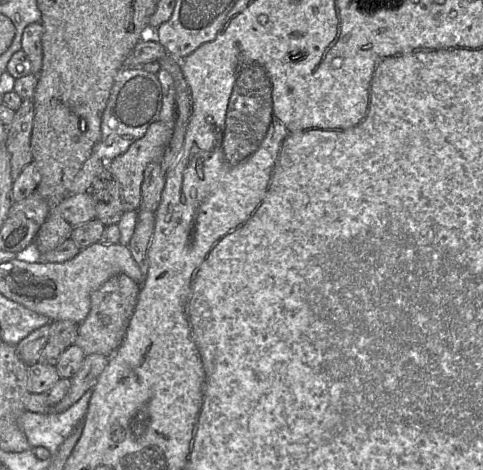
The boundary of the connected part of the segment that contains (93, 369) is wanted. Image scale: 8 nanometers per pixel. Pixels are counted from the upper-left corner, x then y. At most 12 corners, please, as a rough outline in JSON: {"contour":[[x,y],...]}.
{"contour":[[91,354],[71,378],[65,397],[50,411],[63,412],[93,389],[109,357]]}

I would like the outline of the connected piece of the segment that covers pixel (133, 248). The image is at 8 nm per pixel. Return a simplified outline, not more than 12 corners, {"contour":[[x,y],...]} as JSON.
{"contour":[[137,211],[138,220],[128,248],[144,276],[156,215]]}

